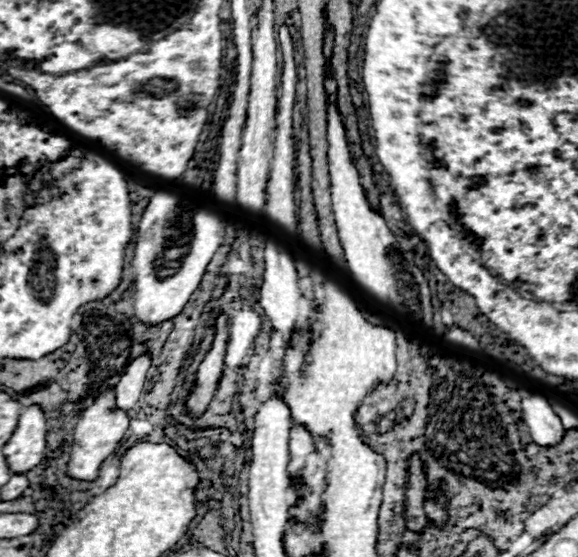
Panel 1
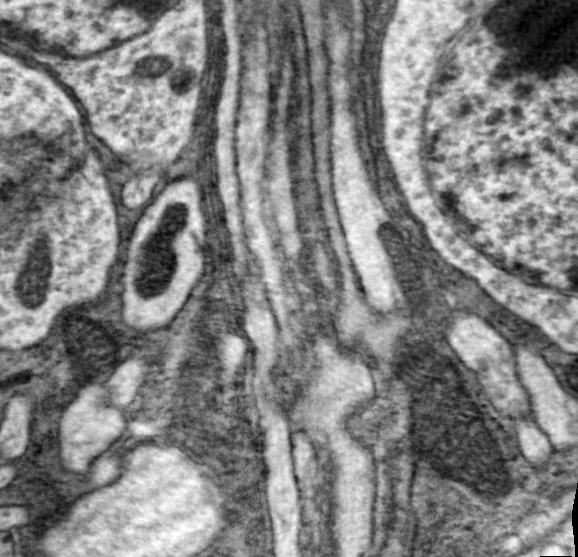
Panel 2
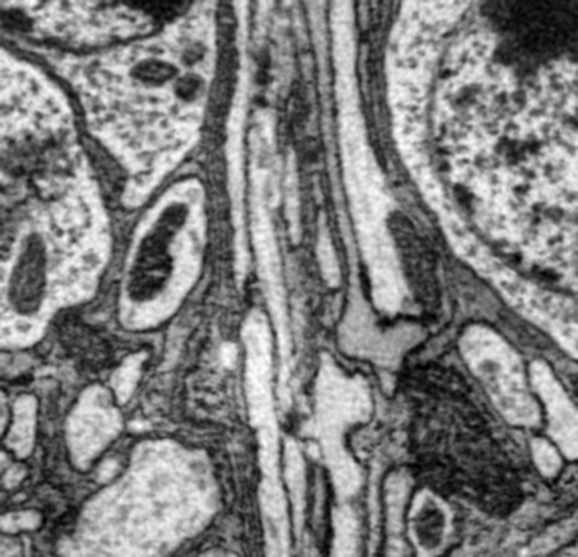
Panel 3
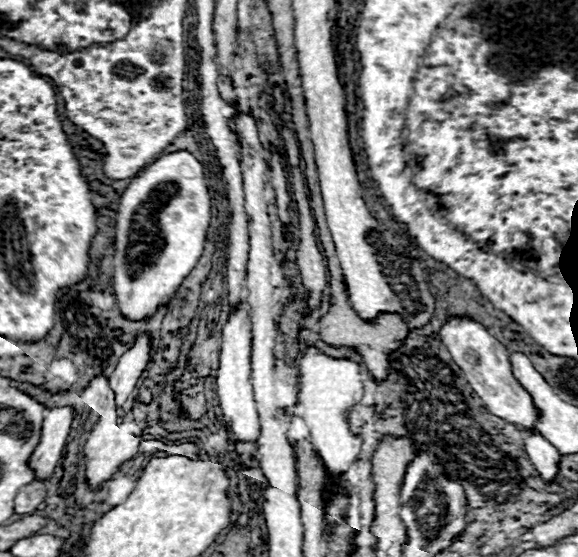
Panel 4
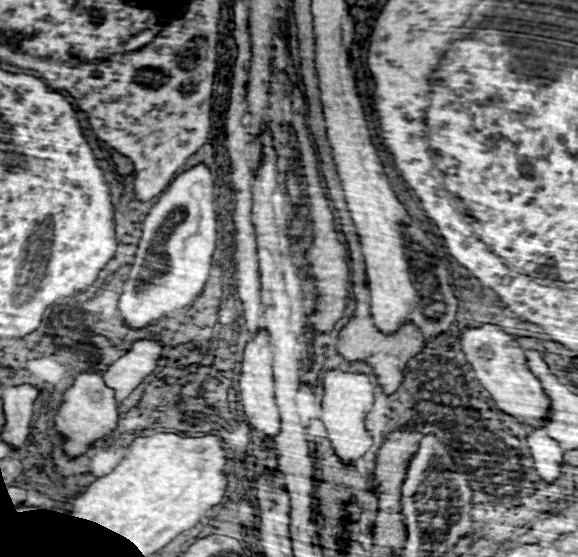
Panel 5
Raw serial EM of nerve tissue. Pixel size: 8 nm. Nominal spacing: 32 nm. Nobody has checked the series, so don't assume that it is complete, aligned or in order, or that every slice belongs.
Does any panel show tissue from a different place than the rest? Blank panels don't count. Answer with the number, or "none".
none

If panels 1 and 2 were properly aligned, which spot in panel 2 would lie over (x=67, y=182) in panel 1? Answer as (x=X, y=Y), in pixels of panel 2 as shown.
(x=69, y=200)

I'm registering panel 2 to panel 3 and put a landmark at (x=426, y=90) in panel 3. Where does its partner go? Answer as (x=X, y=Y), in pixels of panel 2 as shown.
(x=423, y=93)

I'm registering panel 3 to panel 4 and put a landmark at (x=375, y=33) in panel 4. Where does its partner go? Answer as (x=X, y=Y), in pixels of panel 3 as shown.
(x=397, y=54)

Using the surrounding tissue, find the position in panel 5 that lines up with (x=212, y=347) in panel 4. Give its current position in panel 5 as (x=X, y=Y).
(x=233, y=358)

